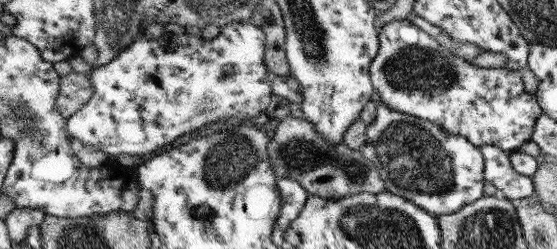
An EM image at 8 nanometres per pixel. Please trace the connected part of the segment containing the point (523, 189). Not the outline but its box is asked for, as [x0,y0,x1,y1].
[480,145,535,201]

